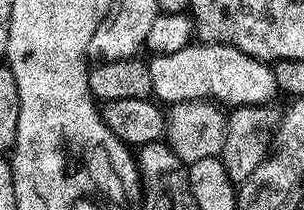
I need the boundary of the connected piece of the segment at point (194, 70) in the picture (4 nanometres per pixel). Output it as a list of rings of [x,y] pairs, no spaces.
[[[191,44],[180,52],[156,54],[149,59],[152,94],[159,103],[173,104],[204,98],[227,107],[261,106],[269,103],[278,85],[273,69],[258,58],[240,52],[234,46]]]

